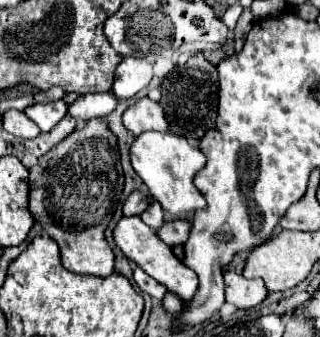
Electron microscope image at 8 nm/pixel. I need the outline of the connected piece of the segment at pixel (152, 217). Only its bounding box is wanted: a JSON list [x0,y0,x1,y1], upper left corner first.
[141,201,163,231]

